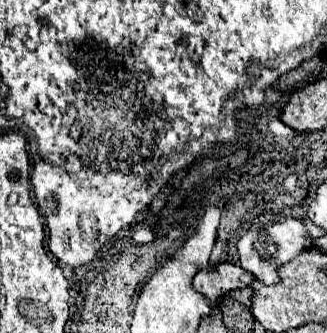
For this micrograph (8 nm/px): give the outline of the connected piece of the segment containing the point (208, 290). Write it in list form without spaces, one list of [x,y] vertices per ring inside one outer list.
[[[223,262],[213,270],[197,272],[193,278],[193,288],[201,292],[205,298],[209,298],[211,302],[217,302],[221,296],[225,296],[235,288],[253,286],[255,280],[257,280],[255,276],[249,276],[249,272],[245,272],[237,264]]]

